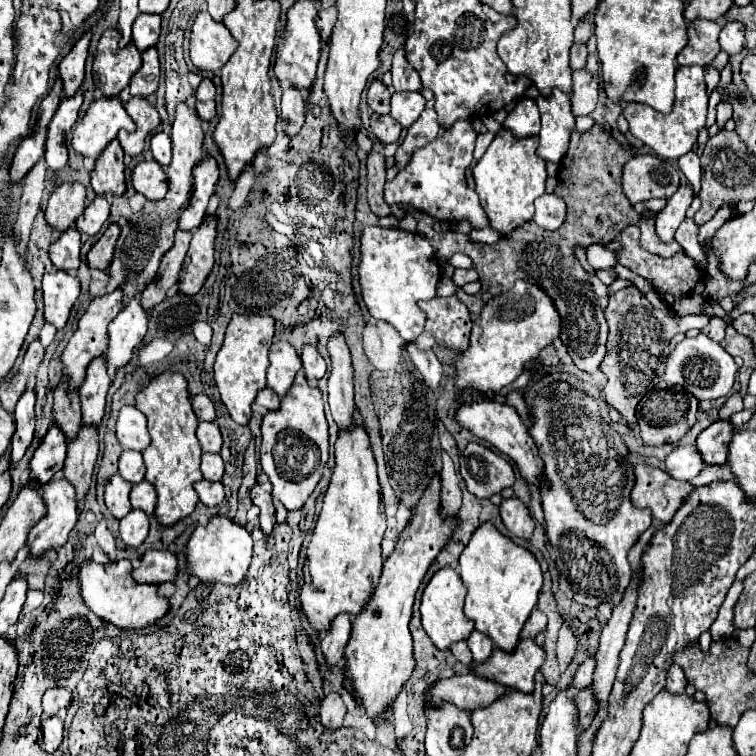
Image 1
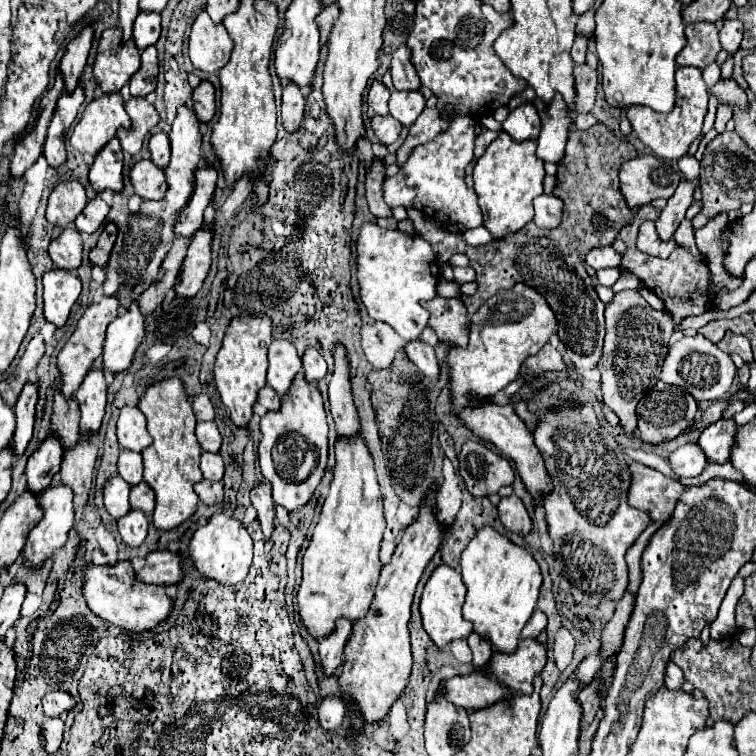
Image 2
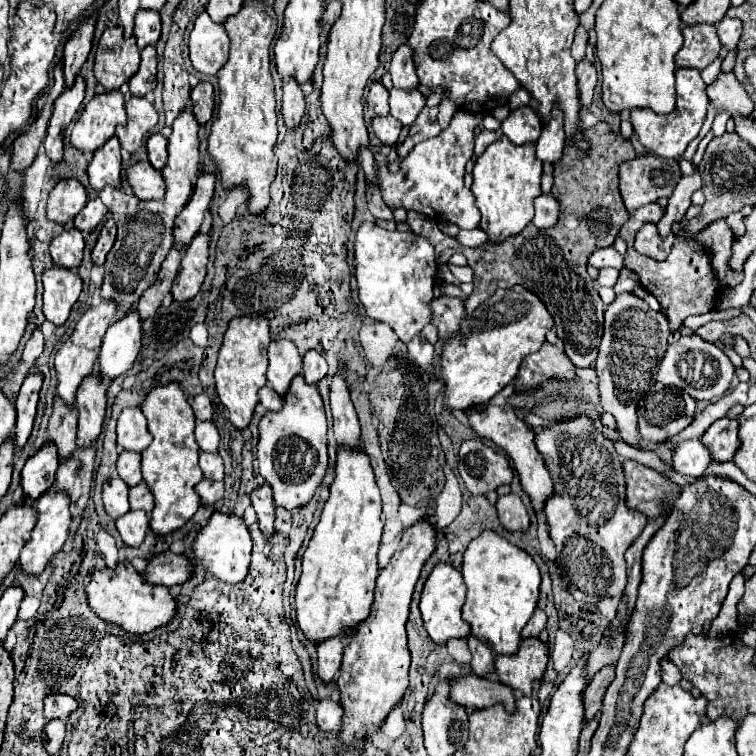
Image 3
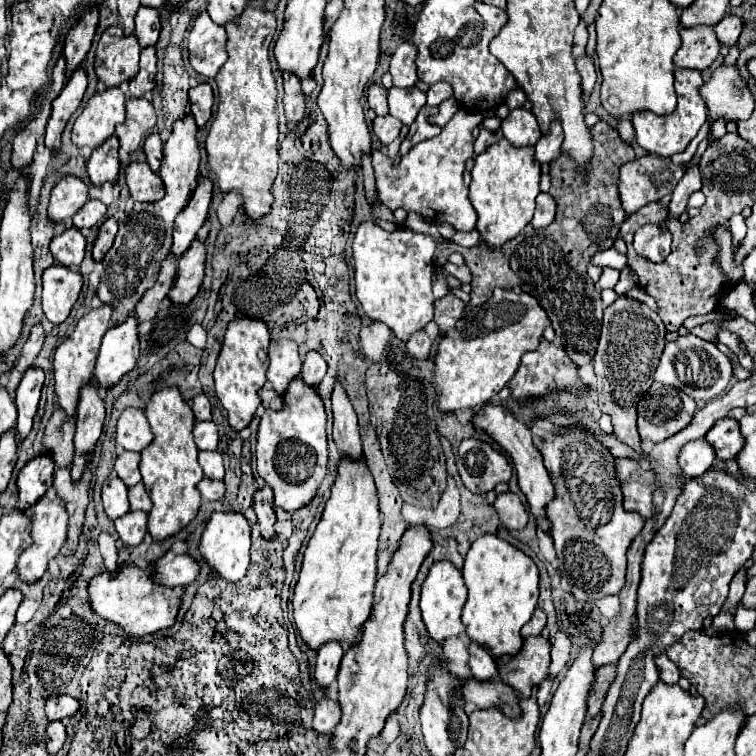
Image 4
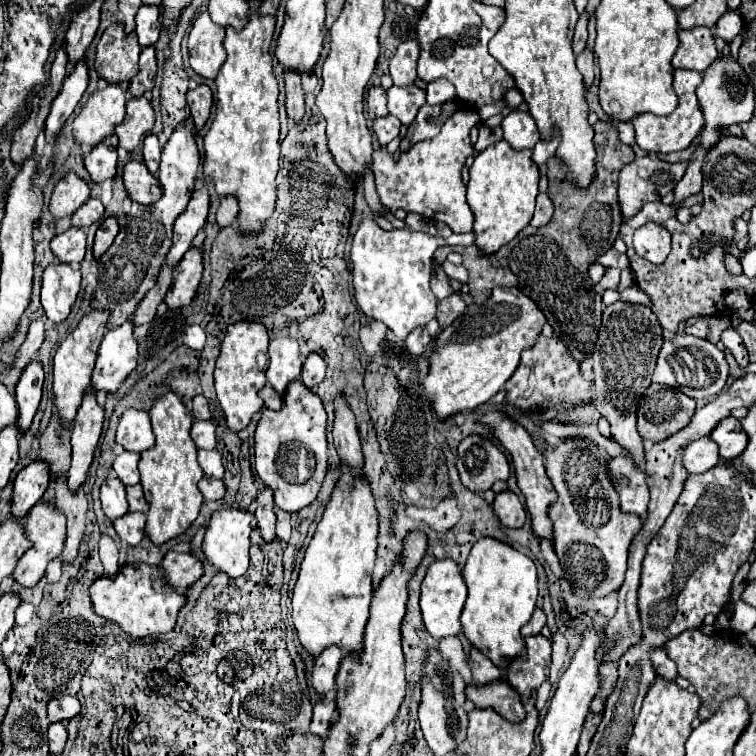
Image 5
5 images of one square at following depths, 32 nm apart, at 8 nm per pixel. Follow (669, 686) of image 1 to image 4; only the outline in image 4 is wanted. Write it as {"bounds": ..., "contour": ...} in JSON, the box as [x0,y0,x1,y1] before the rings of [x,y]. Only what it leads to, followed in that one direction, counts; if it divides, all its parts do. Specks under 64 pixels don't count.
{"bounds":[654,652,680,684],"contour":[[[660,652],[654,656],[656,658],[656,668],[660,672],[660,678],[668,684],[676,684],[678,678],[680,678],[680,672],[678,672],[678,666],[666,656],[666,652]]]}

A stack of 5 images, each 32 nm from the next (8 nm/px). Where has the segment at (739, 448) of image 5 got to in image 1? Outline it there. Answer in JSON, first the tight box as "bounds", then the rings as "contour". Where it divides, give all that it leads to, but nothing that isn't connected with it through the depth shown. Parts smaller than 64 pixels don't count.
{"bounds":[696,420,734,464],"contour":[[[718,420],[708,426],[696,440],[696,446],[706,464],[724,464],[728,458],[728,446],[734,436],[734,426],[728,420]]]}

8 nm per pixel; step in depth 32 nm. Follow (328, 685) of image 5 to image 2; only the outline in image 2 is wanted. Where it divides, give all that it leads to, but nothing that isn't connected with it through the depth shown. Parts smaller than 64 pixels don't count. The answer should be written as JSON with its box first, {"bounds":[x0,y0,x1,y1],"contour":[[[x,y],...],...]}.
{"bounds":[318,620,352,676],"contour":[[[340,620],[338,630],[320,642],[318,652],[320,652],[320,666],[322,666],[324,676],[332,676],[340,668],[344,646],[350,632],[352,632],[352,624],[348,624],[348,620]]]}

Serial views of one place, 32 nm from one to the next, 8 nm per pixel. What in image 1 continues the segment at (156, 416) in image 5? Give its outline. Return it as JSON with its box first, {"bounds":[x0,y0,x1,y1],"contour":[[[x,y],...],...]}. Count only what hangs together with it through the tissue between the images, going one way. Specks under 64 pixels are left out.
{"bounds":[136,372,202,526],"contour":[[[166,372],[154,378],[136,396],[136,408],[148,418],[148,432],[152,436],[150,446],[142,452],[142,456],[146,464],[144,478],[156,488],[156,494],[158,494],[154,516],[160,526],[174,526],[182,518],[190,516],[198,502],[194,482],[202,478],[202,472],[200,472],[202,448],[194,434],[198,426],[198,418],[192,410],[186,386],[188,384],[182,374]]]}

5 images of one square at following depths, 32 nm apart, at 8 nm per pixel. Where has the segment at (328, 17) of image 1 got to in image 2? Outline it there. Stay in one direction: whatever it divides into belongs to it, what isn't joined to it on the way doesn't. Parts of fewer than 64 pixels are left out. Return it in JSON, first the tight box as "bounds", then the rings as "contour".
{"bounds":[316,2,340,44],"contour":[[[334,2],[334,4],[326,6],[326,8],[320,12],[320,16],[318,16],[318,20],[316,20],[316,22],[318,22],[318,26],[320,26],[320,38],[322,38],[322,44],[326,44],[328,34],[330,34],[330,28],[332,28],[332,24],[336,22],[338,14],[340,14],[338,2]]]}

